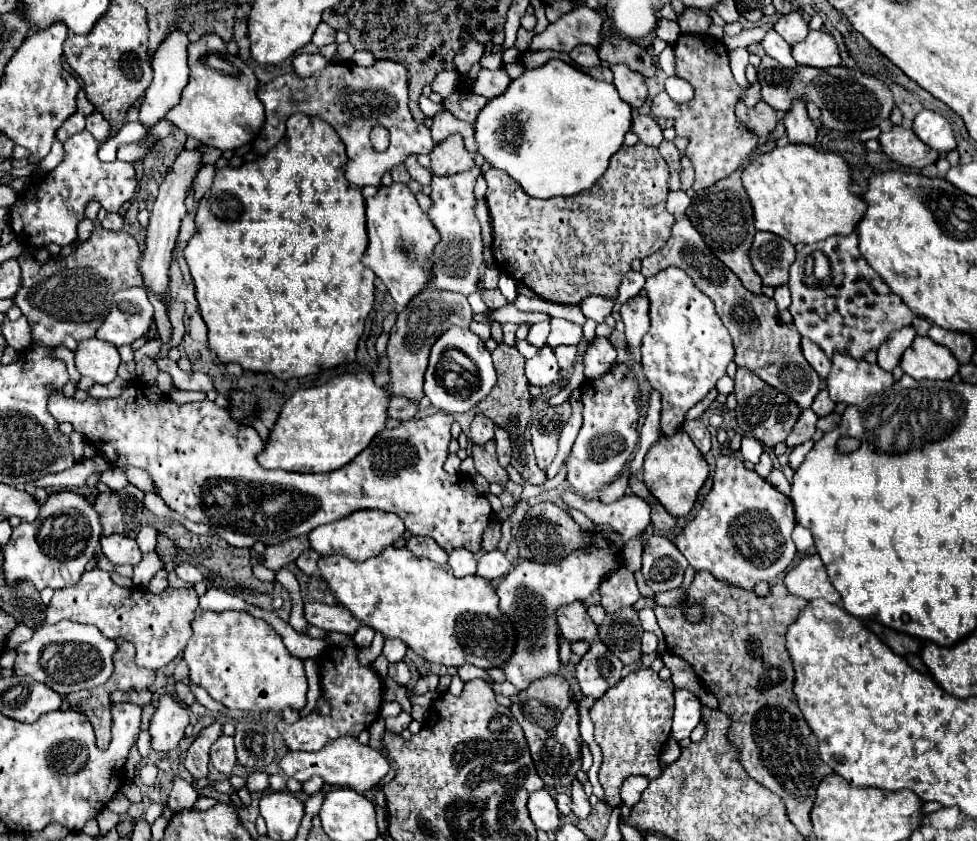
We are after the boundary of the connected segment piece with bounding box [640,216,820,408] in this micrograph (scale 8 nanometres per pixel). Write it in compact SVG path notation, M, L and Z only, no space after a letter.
M686 216L676 220L672 228L672 236L664 244L664 248L660 248L658 252L642 260L640 272L644 276L652 276L670 266L684 270L694 280L696 288L714 302L716 314L720 316L722 324L728 328L732 336L736 366L744 366L752 370L766 384L788 394L788 398L792 398L800 408L808 408L814 402L816 394L820 392L820 376L816 374L816 370L812 370L812 366L802 356L800 334L794 328L794 324L778 322L778 308L772 298L762 294L756 296L744 290L736 274L730 274L730 270L724 264L720 264L718 258L708 250L702 236L696 232L696 228Z

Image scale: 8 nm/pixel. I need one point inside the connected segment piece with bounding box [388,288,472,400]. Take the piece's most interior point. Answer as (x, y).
(426, 317)

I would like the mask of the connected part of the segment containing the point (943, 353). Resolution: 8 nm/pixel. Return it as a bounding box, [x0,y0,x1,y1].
[900,336,958,380]

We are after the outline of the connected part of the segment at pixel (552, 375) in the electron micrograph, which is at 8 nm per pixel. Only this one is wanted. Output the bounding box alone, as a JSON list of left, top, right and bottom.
[526,346,560,388]

